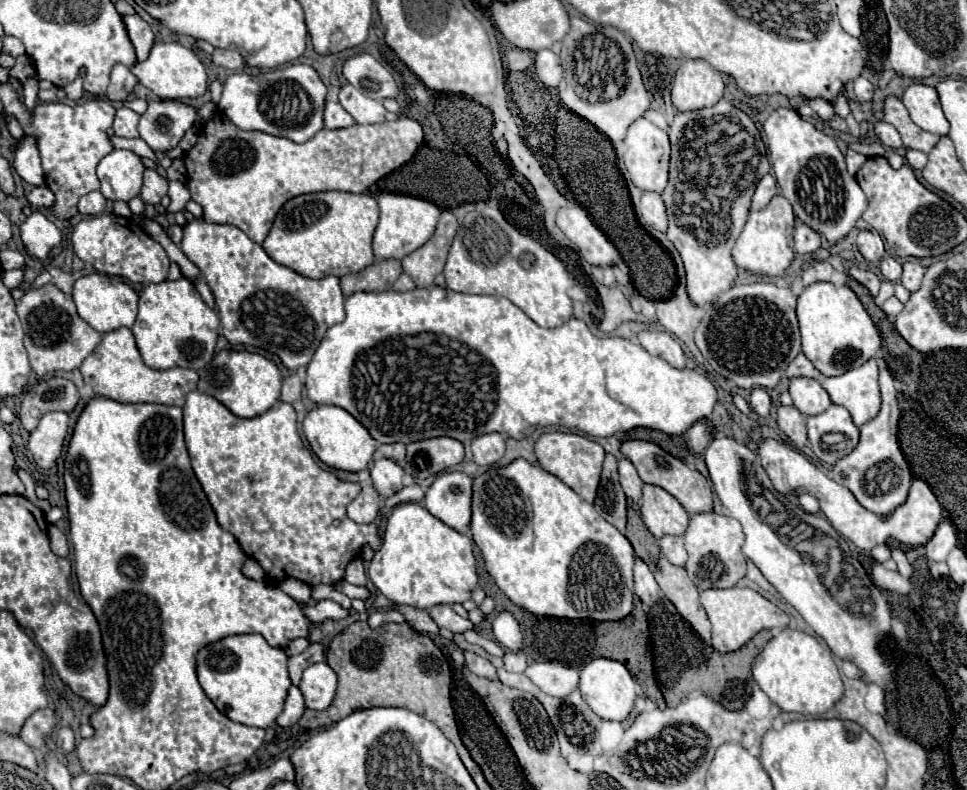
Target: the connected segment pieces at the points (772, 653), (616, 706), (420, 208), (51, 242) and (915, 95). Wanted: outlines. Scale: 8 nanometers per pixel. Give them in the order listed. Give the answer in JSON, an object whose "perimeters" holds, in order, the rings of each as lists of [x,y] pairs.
{"perimeters":[[[[787,628],[773,640],[769,640],[763,652],[759,652],[759,656],[755,658],[753,694],[745,708],[750,709],[750,713],[756,715],[757,720],[771,718],[773,724],[769,730],[781,730],[785,724],[801,720],[801,714],[803,716],[825,714],[835,706],[835,702],[841,696],[843,682],[833,662],[831,650],[823,648],[813,636]]],[[[595,658],[581,670],[579,692],[581,692],[583,700],[587,702],[587,706],[599,718],[623,722],[629,716],[629,712],[633,710],[633,704],[637,698],[637,682],[633,680],[629,670],[621,662],[609,660],[609,658]]],[[[389,192],[379,194],[377,204],[381,210],[379,224],[373,234],[373,252],[377,260],[387,260],[387,258],[401,260],[419,246],[423,246],[433,236],[441,214],[441,210],[435,204],[403,194],[389,194]]],[[[39,210],[20,225],[20,236],[27,252],[41,260],[61,252],[61,230]]],[[[911,84],[903,94],[903,104],[919,128],[939,136],[945,136],[949,132],[949,122],[939,106],[939,94],[935,88]]]]}

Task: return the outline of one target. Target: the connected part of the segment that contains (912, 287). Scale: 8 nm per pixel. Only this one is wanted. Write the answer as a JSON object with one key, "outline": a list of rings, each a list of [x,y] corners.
{"outline":[[[905,262],[903,264],[903,274],[901,274],[901,284],[909,292],[915,292],[921,286],[923,274],[925,274],[925,268],[921,264],[917,264],[917,262]]]}

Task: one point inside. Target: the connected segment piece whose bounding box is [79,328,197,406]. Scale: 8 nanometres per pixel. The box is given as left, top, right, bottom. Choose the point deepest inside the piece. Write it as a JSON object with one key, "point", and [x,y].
{"point":[115,370]}

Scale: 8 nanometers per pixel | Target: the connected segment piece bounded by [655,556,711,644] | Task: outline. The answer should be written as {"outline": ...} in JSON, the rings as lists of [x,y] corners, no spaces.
{"outline":[[[659,558],[655,580],[663,594],[673,602],[677,612],[693,626],[693,630],[711,644],[711,624],[709,618],[699,602],[699,590],[697,586],[687,578],[687,572],[679,566],[673,566],[667,562],[667,558]]]}

